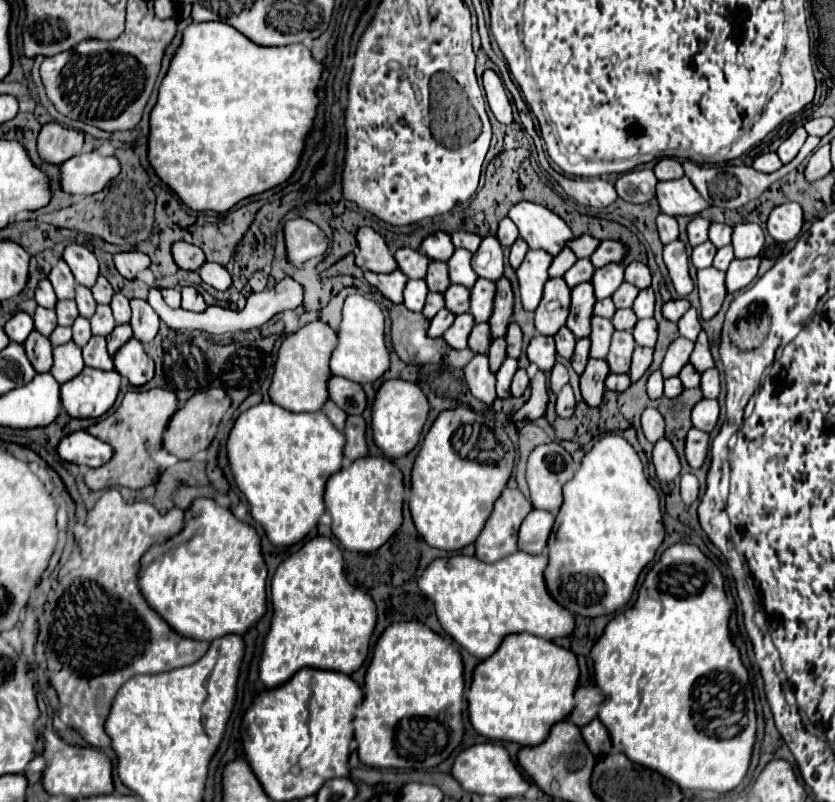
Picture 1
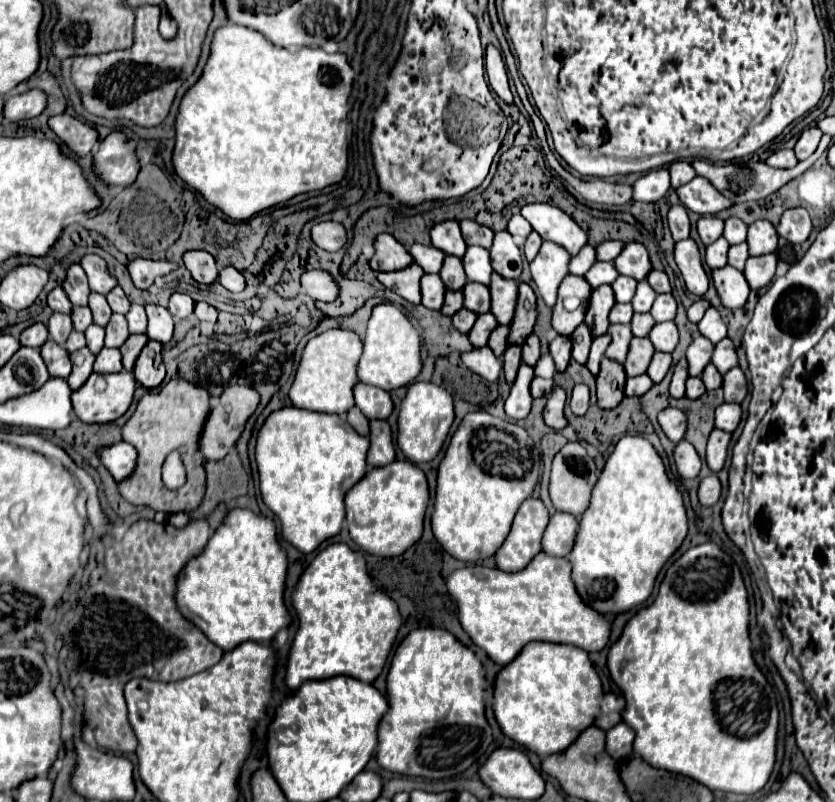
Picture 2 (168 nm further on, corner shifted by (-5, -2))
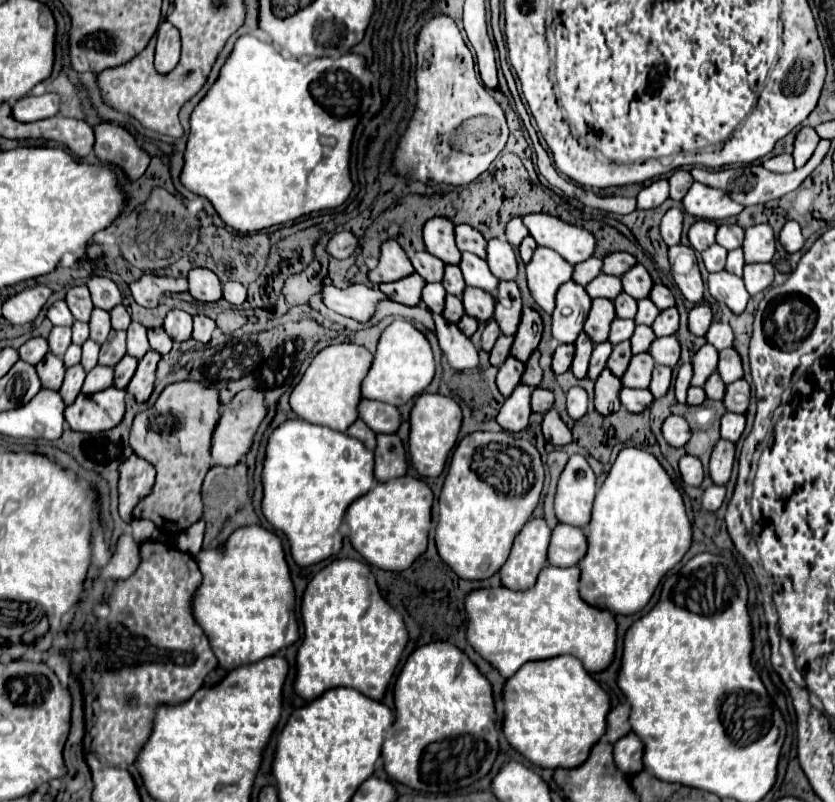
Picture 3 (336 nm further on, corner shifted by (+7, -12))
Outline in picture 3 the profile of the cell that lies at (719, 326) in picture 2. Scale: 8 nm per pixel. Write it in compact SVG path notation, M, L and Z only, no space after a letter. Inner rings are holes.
M714 321L712 327L708 329L706 339L708 339L710 345L714 345L720 351L720 349L726 349L726 347L732 347L732 343L734 343L734 331L732 331L732 327L728 323Z

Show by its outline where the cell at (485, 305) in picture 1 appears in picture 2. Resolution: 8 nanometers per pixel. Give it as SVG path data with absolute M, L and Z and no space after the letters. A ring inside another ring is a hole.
M492 273L492 281L490 281L488 289L490 289L490 297L492 297L490 313L496 315L496 321L500 325L510 325L512 315L514 315L518 281L510 281L510 279L500 277L498 273Z

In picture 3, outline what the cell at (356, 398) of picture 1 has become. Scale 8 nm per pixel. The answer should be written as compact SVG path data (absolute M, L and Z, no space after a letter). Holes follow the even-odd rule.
M362 399L360 419L376 433L396 433L402 423L402 415L398 407L370 399Z

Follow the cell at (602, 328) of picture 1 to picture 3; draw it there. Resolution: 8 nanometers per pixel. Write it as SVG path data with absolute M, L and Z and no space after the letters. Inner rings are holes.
M624 341L624 343L618 343L608 359L608 369L616 375L616 377L622 377L624 371L628 369L630 365L630 359L632 359L632 351L630 351L630 341Z

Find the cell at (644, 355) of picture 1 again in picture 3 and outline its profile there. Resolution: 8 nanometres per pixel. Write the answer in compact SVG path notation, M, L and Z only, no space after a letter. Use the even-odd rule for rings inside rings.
M656 365L654 373L652 373L652 383L650 383L650 391L656 399L664 397L670 389L670 381L672 381L672 369L664 367L664 365Z

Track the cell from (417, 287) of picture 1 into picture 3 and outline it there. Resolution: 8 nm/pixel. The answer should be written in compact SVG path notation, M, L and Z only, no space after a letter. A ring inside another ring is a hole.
M428 283L422 293L422 303L434 313L442 313L444 311L444 297L446 297L446 289L442 283Z

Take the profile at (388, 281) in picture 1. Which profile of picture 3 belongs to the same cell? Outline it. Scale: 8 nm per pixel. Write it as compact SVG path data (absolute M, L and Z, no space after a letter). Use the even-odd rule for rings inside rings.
M412 273L412 277L404 277L394 283L382 283L380 289L392 301L398 301L404 305L418 305L422 301L424 279L418 273Z

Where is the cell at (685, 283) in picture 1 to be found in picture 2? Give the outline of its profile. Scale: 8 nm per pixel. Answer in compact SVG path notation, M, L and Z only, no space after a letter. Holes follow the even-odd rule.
M694 239L678 241L676 249L674 249L674 259L684 277L686 289L690 293L702 297L708 291L710 281L708 281L708 275L704 273L702 261L700 261L700 251L698 251L698 245L694 243Z

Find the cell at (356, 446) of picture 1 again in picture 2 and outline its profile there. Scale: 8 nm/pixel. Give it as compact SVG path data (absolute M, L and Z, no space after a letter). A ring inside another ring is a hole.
M370 421L370 449L366 455L368 467L380 467L394 461L392 433L386 421Z

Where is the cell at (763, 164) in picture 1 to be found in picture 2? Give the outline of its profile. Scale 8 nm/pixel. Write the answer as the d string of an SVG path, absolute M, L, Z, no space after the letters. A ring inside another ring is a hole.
M782 149L782 151L776 151L772 153L768 159L766 159L768 165L776 167L776 169L790 169L794 167L798 161L796 161L796 155L790 151L790 149Z

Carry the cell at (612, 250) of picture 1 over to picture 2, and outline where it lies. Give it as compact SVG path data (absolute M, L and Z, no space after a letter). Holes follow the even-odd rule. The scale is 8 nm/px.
M626 243L624 251L612 261L616 271L620 271L620 275L630 275L636 281L642 281L650 267L650 259L648 259L648 251L642 243Z

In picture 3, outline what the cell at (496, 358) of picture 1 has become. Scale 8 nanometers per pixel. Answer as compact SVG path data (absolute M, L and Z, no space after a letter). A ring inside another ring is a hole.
M508 357L504 361L504 365L500 367L498 377L496 377L496 385L498 385L498 389L504 397L510 397L512 391L520 385L522 373L524 373L524 363L522 361L518 361L514 357Z

